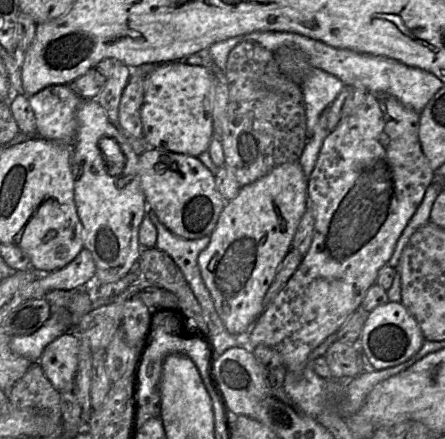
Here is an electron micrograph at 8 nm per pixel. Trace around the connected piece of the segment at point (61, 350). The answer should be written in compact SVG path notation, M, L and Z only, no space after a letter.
M66 332L51 342L38 361L44 374L58 391L75 381L78 365L79 337Z

